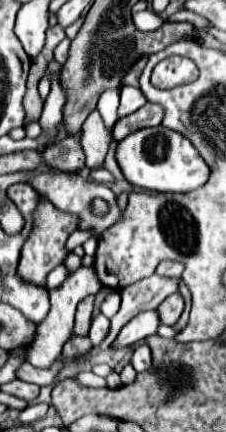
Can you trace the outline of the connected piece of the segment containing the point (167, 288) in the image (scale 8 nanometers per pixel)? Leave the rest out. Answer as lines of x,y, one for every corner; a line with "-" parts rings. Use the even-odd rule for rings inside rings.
152,275
146,279
140,279
124,289
120,289
120,297
122,297
122,307
120,311
112,317
112,327
110,327
110,335
106,337
106,343
100,349
92,349
88,355
80,357
80,359
88,359
92,355
96,355
98,351
106,349
112,345
112,341
116,339
118,331
138,313
146,311
146,309
156,309
168,295
178,291
178,285
182,283
182,277
160,277
160,275

